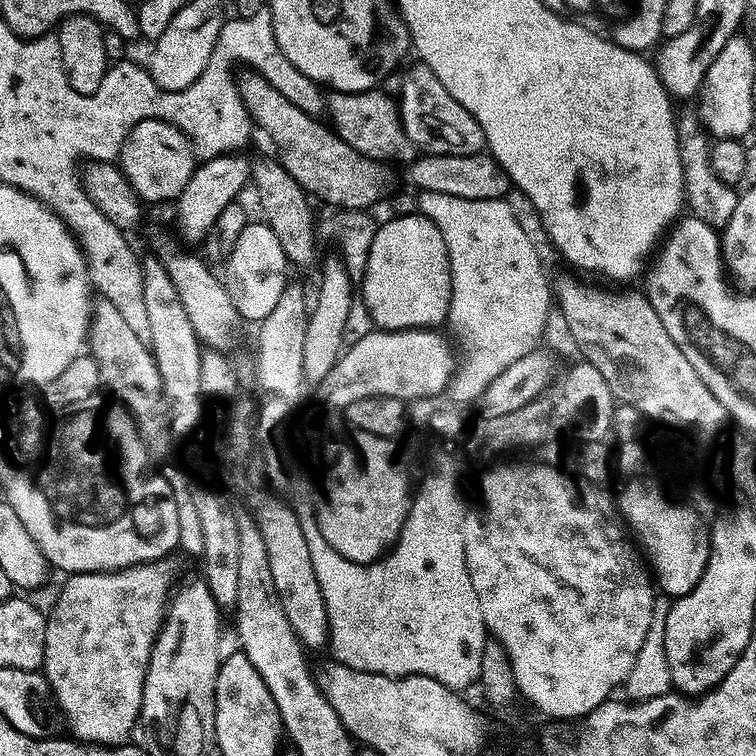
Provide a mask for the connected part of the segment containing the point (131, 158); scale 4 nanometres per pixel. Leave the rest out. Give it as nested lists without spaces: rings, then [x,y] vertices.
[[[143,120],[138,122],[138,126],[134,126],[128,137],[125,138],[118,157],[118,167],[130,182],[130,186],[136,192],[136,195],[140,197],[141,201],[148,203],[149,200],[152,204],[160,204],[163,200],[175,201],[176,197],[182,194],[182,190],[186,190],[186,182],[190,182],[197,163],[196,151],[192,148],[187,134],[165,120]]]

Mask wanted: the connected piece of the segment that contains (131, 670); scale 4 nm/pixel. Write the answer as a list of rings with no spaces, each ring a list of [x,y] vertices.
[[[172,558],[162,560],[152,560],[149,564],[135,564],[129,568],[119,568],[117,572],[77,572],[69,575],[68,580],[60,588],[60,593],[56,596],[56,605],[52,608],[52,613],[47,613],[46,619],[46,646],[44,647],[44,677],[48,680],[48,685],[52,687],[52,698],[55,707],[64,715],[64,720],[68,723],[68,728],[75,739],[86,744],[98,744],[101,746],[116,746],[127,741],[132,732],[132,727],[137,727],[140,719],[140,707],[142,706],[142,690],[144,689],[144,679],[146,670],[150,662],[152,647],[156,641],[156,635],[160,632],[160,626],[164,623],[164,613],[170,603],[168,591],[172,588],[172,583],[176,580],[176,564]]]

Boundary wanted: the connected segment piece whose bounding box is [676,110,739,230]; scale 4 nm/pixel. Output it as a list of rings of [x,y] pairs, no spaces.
[[[699,111],[679,113],[676,116],[676,132],[678,133],[678,158],[682,162],[682,182],[686,208],[691,215],[702,218],[702,222],[711,224],[720,230],[730,221],[734,206],[738,204],[737,189],[731,184],[722,182],[712,165],[712,145],[704,124],[700,120]]]

